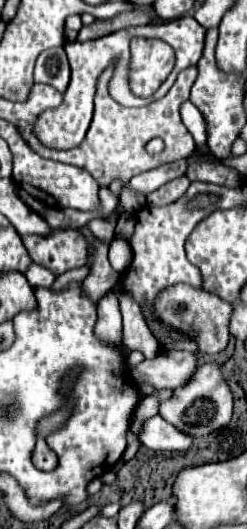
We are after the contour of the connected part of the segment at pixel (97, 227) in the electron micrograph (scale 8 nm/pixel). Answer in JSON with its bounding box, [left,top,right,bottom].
[86,203,120,242]

